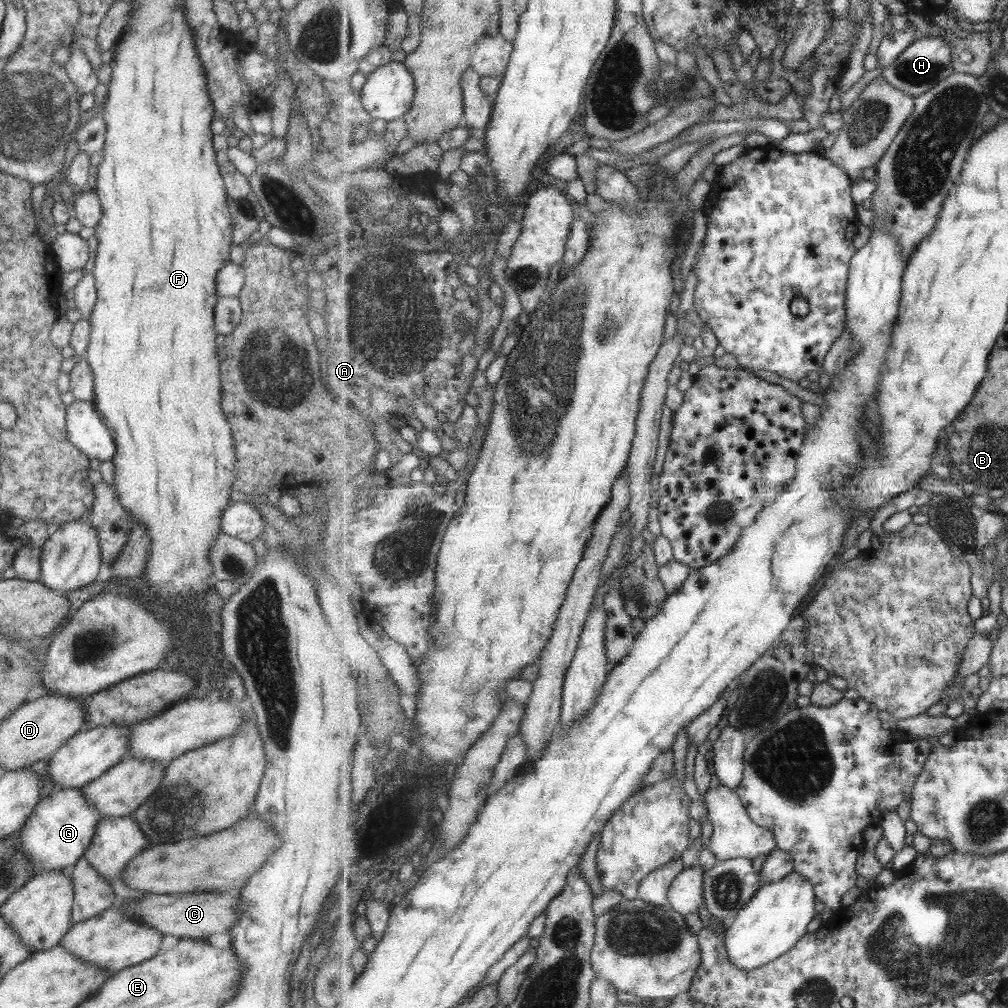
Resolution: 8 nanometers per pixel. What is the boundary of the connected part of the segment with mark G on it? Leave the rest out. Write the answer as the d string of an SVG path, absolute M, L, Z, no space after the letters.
M80 788L53 790L47 797L38 800L31 814L18 830L18 850L32 862L32 872L41 874L74 865L89 846L100 814L87 806Z

